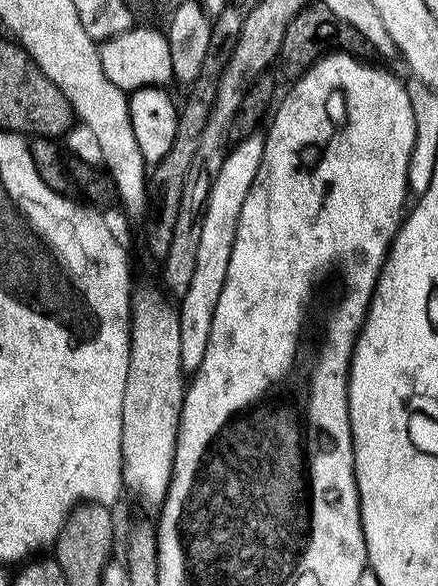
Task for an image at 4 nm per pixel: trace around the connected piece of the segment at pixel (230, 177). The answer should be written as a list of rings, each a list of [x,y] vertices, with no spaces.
[[[262,134],[241,137],[237,141],[238,145],[235,143],[229,149],[216,180],[212,182],[211,192],[203,211],[200,246],[197,247],[192,282],[176,304],[180,322],[180,362],[183,373],[197,372],[200,362],[204,362],[204,353],[208,351],[208,334],[212,334],[216,302],[220,302],[220,290],[224,290],[224,278],[228,278],[228,258],[232,258],[240,210],[244,210],[244,198],[248,198],[248,190],[252,190],[256,170],[260,170],[265,141],[265,135]]]

